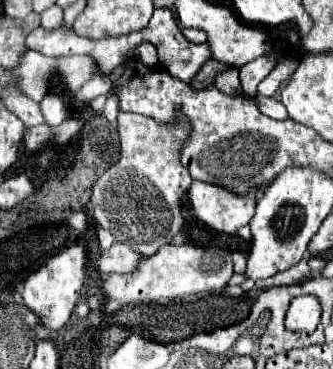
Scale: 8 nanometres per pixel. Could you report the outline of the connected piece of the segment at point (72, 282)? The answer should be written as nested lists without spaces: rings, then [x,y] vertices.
[[[73,244],[69,248],[65,248],[63,252],[51,256],[43,266],[39,266],[35,272],[31,272],[25,282],[23,282],[23,300],[25,304],[39,314],[41,322],[49,328],[49,330],[61,330],[67,322],[69,316],[73,312],[73,308],[77,306],[79,300],[79,292],[83,288],[85,282],[85,248],[79,244]]]

